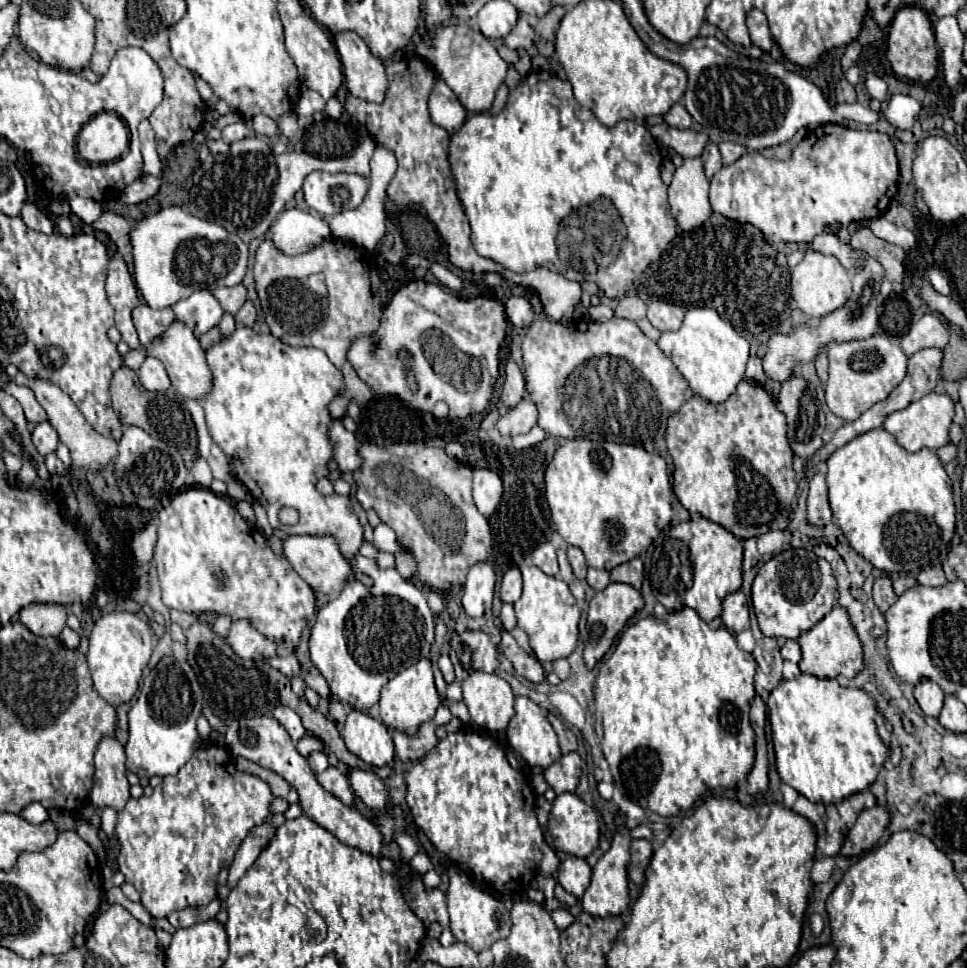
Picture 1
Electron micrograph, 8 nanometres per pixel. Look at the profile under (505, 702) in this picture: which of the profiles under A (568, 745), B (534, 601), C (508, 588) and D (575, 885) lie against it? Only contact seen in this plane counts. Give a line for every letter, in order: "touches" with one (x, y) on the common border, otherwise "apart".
A: apart
B: apart
C: apart
D: apart

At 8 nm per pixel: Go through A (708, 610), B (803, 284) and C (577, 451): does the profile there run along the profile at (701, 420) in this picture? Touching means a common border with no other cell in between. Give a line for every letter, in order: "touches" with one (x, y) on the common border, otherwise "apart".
A: touches (720, 525)
B: apart
C: touches (673, 491)

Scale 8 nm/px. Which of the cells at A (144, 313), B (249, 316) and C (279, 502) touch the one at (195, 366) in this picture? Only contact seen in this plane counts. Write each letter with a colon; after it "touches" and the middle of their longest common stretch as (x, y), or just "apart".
A: touches (158, 334)
B: apart
C: touches (210, 374)

